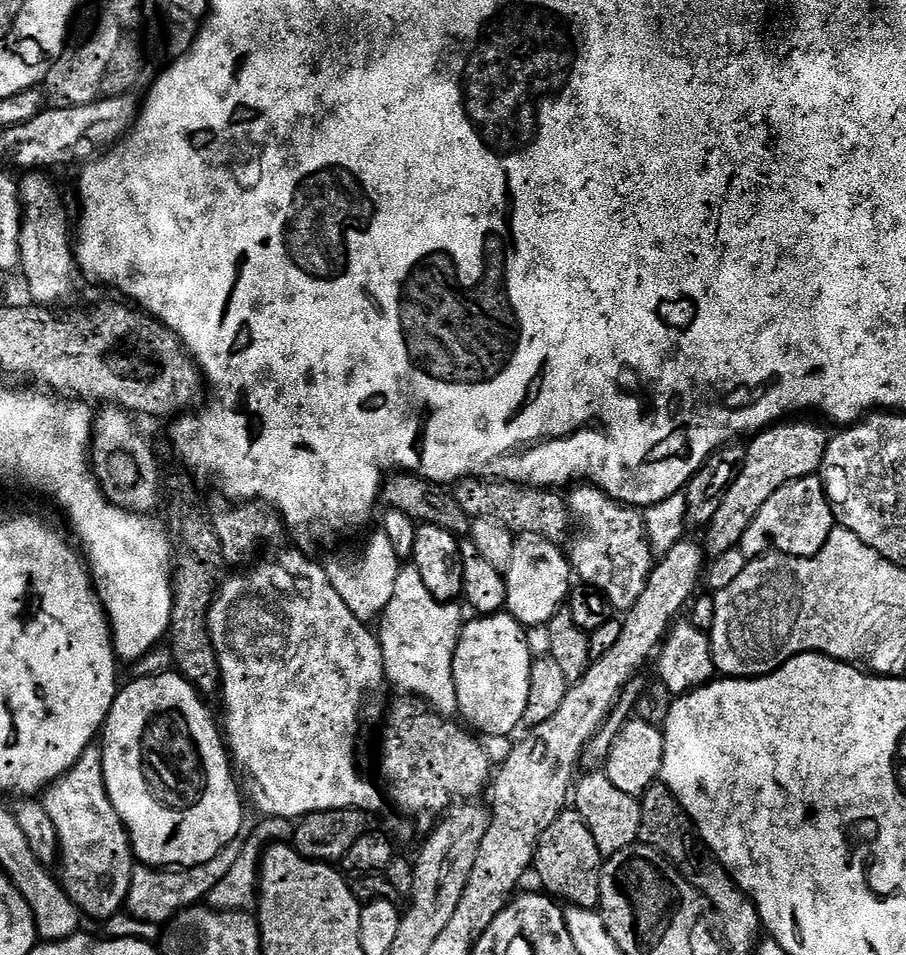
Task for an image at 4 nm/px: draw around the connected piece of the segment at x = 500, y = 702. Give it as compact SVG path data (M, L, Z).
M507 611L496 616L472 618L469 624L467 621L460 629L460 641L454 654L459 715L464 715L477 733L485 732L485 737L511 737L511 732L524 724L533 659L525 625L519 624Z

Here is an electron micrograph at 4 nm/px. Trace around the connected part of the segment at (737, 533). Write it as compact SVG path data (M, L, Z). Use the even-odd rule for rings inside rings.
M796 418L791 422L777 422L771 428L757 432L747 445L746 462L730 490L726 490L726 499L708 523L706 535L706 552L715 558L726 554L726 550L739 545L742 534L750 530L750 522L754 522L754 514L766 506L766 501L774 495L774 490L782 490L790 481L803 476L815 476L822 466L822 458L828 449L829 433L824 433L808 418Z

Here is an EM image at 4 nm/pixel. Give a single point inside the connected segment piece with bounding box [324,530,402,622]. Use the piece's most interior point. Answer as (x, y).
(366, 584)

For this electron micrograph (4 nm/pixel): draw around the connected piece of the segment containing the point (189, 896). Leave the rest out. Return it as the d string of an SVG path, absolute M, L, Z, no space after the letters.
M235 840L224 847L210 862L187 870L157 870L147 865L137 865L132 871L131 886L125 904L127 913L136 920L146 921L148 924L165 925L177 912L207 899L210 890L230 872L242 852L243 843Z

